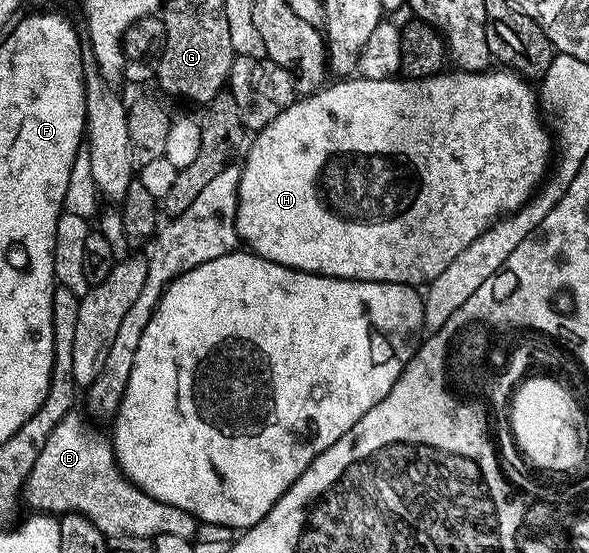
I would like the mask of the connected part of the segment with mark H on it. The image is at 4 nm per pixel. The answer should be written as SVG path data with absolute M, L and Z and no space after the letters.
M508 69L484 71L446 70L426 79L363 79L345 77L337 84L326 85L320 91L298 98L275 121L256 132L248 144L245 163L240 164L241 180L237 186L237 233L240 242L253 254L291 269L309 271L336 279L362 279L368 283L407 283L428 285L475 237L493 226L506 213L518 211L533 198L539 184L546 178L555 155L555 139L545 132L541 120L539 95L530 80Z

